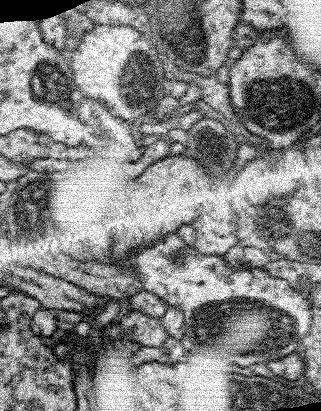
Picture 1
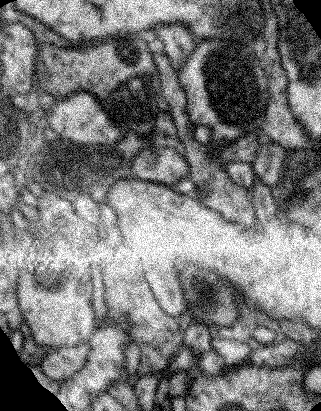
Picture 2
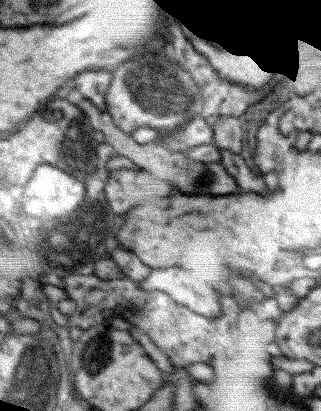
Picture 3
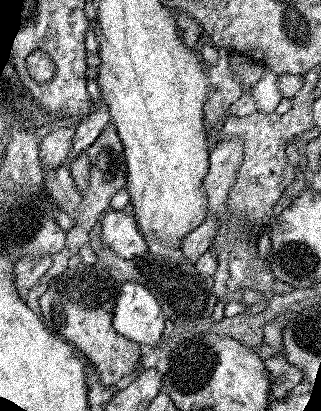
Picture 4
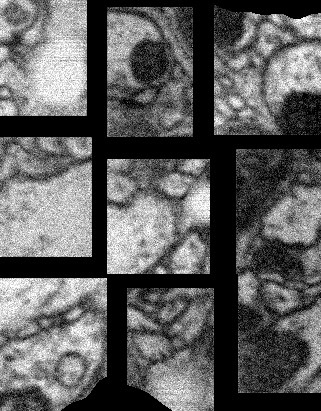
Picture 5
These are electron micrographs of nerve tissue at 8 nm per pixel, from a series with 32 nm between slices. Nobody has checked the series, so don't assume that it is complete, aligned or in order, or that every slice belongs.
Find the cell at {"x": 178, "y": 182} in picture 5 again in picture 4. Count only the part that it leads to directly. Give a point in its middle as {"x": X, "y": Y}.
{"x": 201, "y": 238}

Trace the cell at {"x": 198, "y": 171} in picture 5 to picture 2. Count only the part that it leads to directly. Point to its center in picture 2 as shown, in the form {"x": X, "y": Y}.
{"x": 85, "y": 208}

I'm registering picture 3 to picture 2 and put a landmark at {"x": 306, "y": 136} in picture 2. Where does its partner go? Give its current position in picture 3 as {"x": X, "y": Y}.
{"x": 251, "y": 96}

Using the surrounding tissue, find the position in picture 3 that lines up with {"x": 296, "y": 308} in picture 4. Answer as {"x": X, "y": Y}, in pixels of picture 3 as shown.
{"x": 56, "y": 352}

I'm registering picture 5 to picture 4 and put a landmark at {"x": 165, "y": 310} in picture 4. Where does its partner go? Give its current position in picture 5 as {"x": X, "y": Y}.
{"x": 284, "y": 188}

